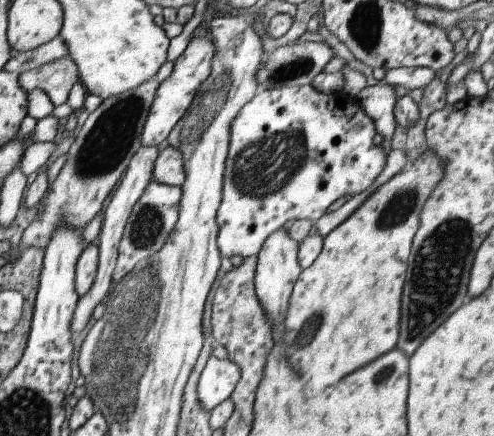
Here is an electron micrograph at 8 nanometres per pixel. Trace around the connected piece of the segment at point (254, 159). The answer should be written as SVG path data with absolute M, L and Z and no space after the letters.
M310 84L298 85L298 87L282 86L279 89L258 88L254 97L248 103L242 105L242 109L240 109L238 115L232 119L230 124L230 141L228 141L228 155L226 155L226 161L224 162L221 200L215 217L218 227L216 247L218 247L221 257L229 258L232 255L238 255L238 257L246 258L256 256L264 243L264 239L272 231L276 231L278 227L283 227L282 224L286 223L286 221L308 219L313 223L326 213L326 209L332 201L340 199L340 197L350 198L360 193L360 191L368 189L368 185L372 185L372 181L382 171L387 155L387 153L382 151L382 147L374 145L374 135L376 135L376 130L372 120L364 115L364 111L362 111L355 98L351 98L343 91L331 93L330 95L323 94L312 89Z

